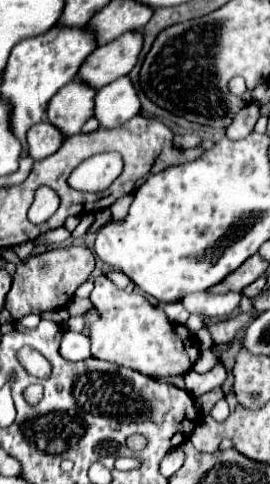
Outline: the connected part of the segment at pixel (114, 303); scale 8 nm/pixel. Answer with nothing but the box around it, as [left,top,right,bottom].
[89,275,201,379]

